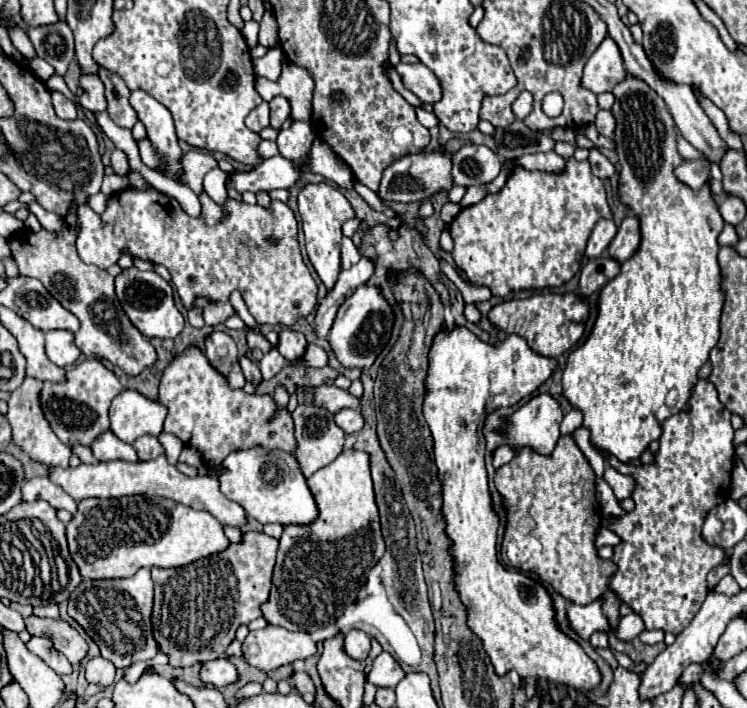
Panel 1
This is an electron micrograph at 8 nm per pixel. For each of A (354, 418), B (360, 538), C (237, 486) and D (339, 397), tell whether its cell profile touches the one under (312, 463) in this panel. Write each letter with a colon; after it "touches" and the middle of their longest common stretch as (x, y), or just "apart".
A: touches (340, 428)
B: touches (325, 464)
C: touches (300, 467)
D: touches (322, 406)

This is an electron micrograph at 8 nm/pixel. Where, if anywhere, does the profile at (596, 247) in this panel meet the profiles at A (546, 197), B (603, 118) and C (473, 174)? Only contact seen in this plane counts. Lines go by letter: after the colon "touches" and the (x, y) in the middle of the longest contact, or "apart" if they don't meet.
A: touches (590, 234)
B: apart
C: apart

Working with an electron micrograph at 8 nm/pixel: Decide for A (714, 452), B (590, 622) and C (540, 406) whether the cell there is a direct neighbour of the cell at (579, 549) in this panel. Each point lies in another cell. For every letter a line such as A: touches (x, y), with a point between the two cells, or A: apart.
A: touches (614, 573)
B: touches (588, 603)
C: touches (537, 452)

